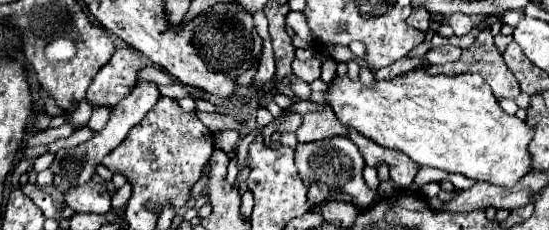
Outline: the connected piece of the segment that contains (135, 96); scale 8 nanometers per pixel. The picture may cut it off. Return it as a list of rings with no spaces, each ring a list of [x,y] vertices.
[[[148,81],[138,83],[134,87],[134,91],[126,99],[122,99],[118,103],[118,107],[114,107],[114,115],[110,117],[106,129],[102,129],[90,141],[86,141],[86,143],[82,143],[78,147],[60,149],[54,155],[54,161],[50,165],[50,171],[54,175],[54,187],[60,193],[66,193],[70,187],[78,187],[78,183],[88,183],[92,179],[92,175],[96,173],[96,167],[100,165],[100,161],[104,159],[104,155],[108,155],[112,149],[116,149],[126,139],[126,133],[144,119],[144,115],[154,107],[154,103],[156,103],[158,97],[160,97],[160,91],[158,91],[156,83],[148,83]]]

